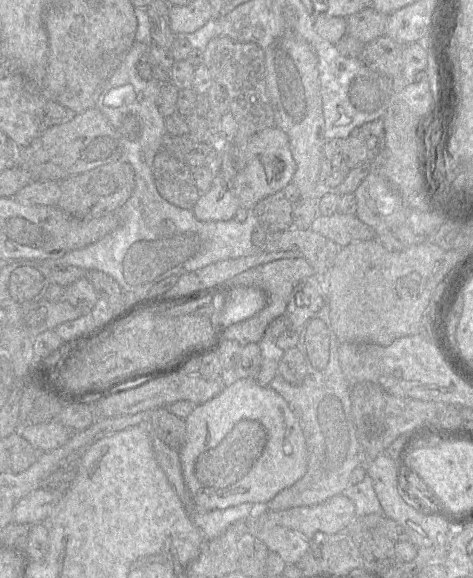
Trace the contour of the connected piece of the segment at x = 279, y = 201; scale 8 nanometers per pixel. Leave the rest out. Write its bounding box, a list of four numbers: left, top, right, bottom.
[253,190,293,233]

